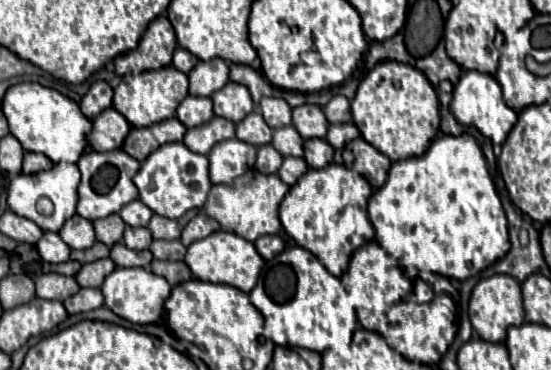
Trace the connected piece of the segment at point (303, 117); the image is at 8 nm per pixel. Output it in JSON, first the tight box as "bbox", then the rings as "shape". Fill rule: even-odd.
{"bbox":[293,105,329,139],"shape":[[[299,105],[293,109],[293,125],[299,131],[299,135],[303,139],[311,139],[311,137],[325,137],[329,121],[325,119],[323,111],[319,105]]]}

